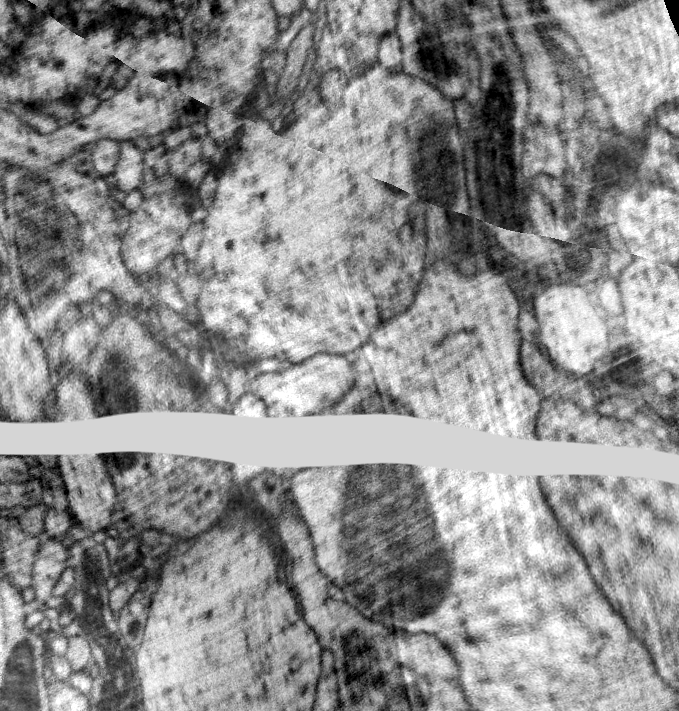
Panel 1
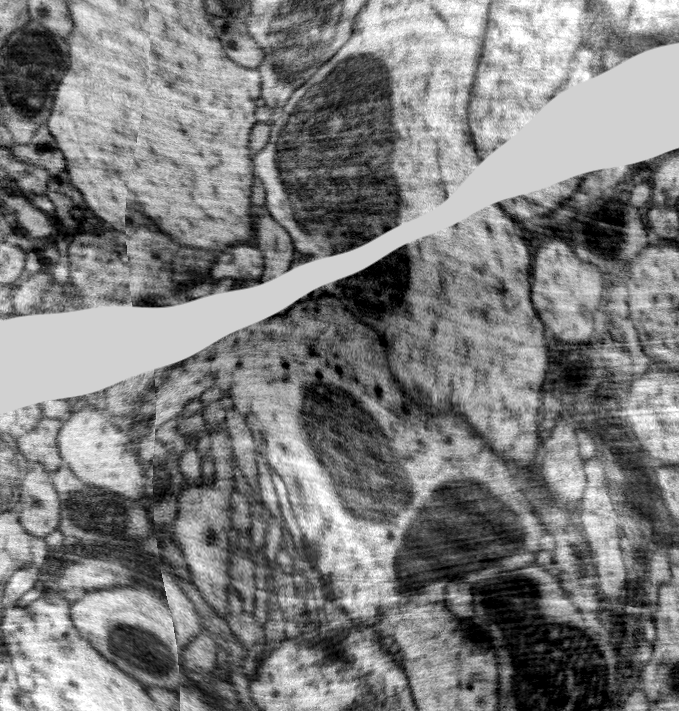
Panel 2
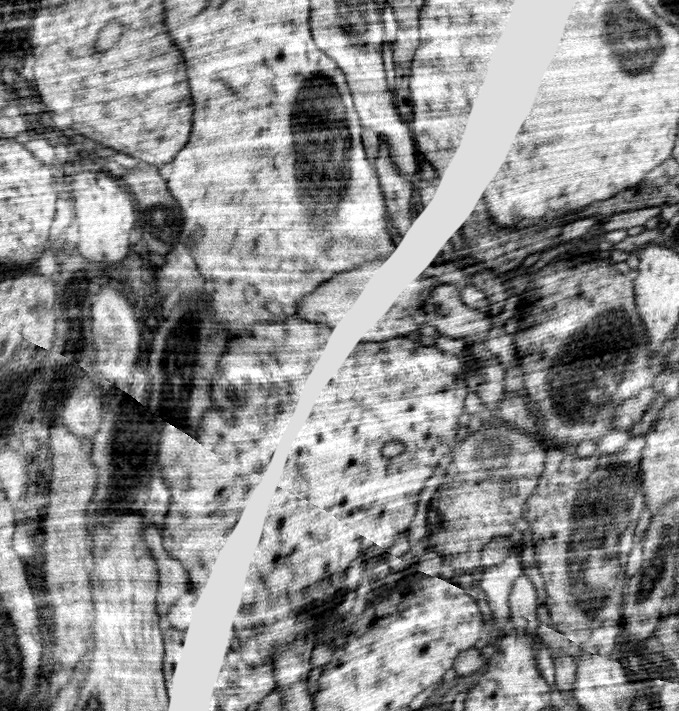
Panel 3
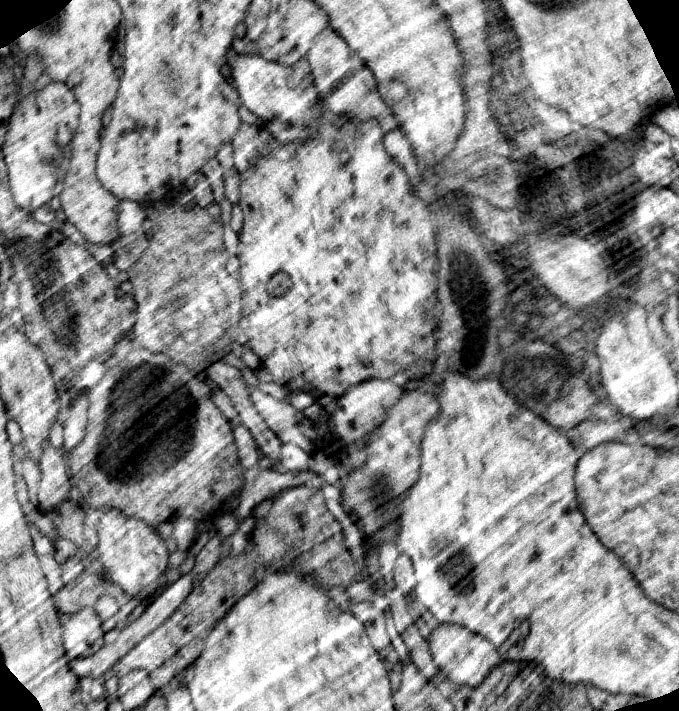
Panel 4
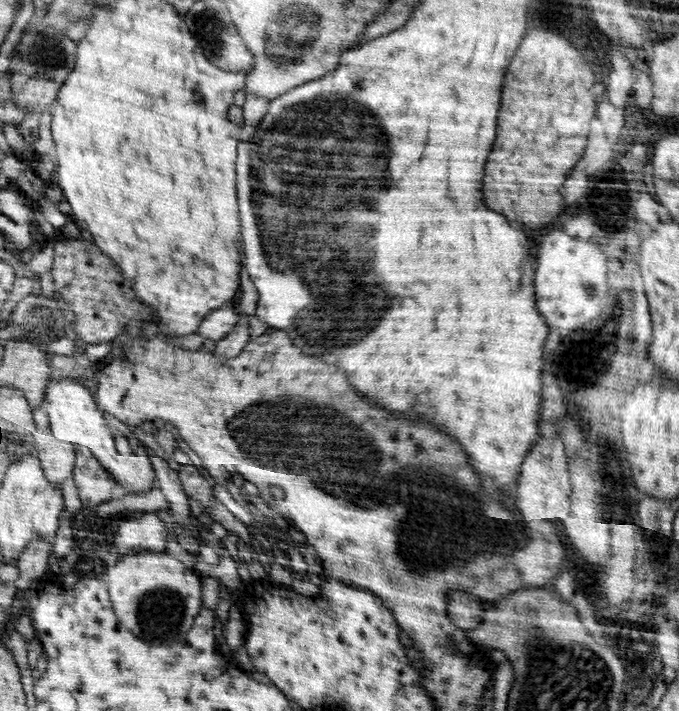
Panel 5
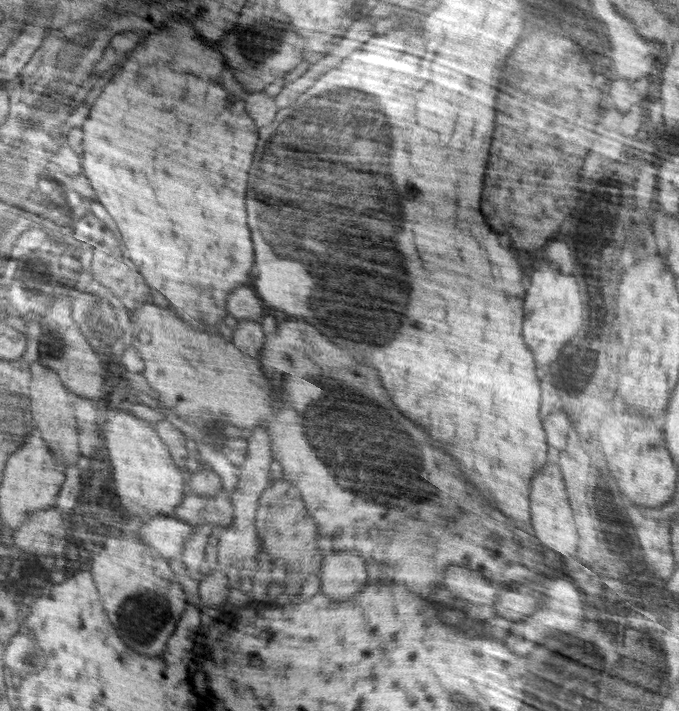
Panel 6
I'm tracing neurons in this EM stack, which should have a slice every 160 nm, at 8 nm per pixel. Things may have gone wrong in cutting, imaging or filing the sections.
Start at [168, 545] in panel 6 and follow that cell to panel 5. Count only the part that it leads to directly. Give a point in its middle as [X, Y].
[146, 532]

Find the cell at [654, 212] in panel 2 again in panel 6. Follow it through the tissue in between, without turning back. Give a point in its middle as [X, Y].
[672, 244]

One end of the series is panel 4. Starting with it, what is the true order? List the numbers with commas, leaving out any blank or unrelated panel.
4, 3, 1, 2, 5, 6

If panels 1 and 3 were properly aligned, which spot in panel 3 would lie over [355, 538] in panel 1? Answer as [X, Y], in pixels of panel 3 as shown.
[350, 187]

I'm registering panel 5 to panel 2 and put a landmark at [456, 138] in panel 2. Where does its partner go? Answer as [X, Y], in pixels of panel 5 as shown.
[470, 186]

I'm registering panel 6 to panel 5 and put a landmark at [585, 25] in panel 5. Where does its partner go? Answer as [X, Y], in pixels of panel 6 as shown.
[605, 9]

